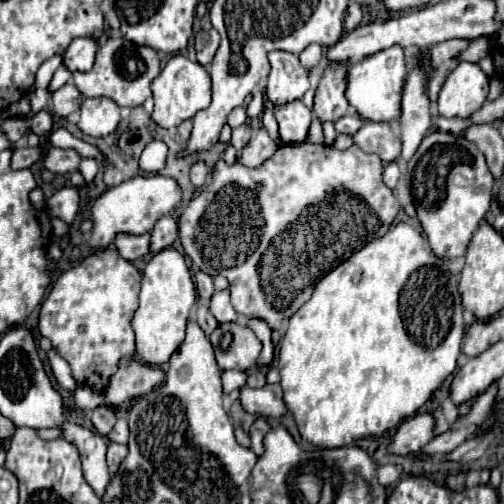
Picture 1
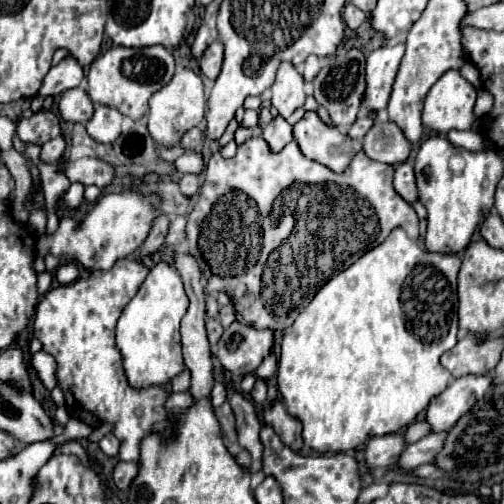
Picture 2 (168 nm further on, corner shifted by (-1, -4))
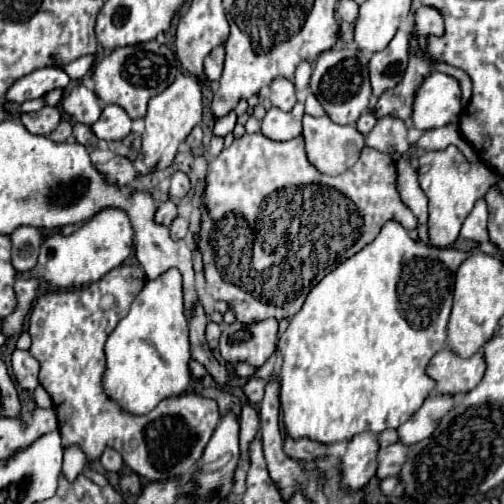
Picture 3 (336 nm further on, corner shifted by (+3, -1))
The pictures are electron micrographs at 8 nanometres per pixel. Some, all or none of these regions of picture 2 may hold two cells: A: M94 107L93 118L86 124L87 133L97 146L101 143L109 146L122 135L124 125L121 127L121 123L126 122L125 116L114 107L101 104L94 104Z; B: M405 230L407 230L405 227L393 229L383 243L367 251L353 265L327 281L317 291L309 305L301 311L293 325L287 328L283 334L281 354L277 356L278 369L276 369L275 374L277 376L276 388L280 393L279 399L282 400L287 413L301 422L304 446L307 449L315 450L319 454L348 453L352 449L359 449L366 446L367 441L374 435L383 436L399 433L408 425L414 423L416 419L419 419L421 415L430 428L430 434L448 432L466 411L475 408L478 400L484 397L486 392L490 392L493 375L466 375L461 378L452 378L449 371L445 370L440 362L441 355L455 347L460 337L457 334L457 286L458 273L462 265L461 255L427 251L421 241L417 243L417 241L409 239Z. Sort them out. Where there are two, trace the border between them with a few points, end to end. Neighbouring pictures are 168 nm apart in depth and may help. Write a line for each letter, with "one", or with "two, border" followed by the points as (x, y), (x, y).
A: one
B: two, border (452, 378), (446, 387), (428, 403), (422, 415)

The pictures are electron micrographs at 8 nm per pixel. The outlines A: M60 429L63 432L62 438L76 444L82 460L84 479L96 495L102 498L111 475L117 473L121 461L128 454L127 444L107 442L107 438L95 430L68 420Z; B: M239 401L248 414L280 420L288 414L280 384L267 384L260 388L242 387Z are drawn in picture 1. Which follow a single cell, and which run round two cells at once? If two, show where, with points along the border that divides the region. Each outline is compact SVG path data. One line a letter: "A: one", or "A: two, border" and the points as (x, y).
A: two, border (109, 442), (106, 447), (105, 456), (106, 466), (111, 474)
B: one

